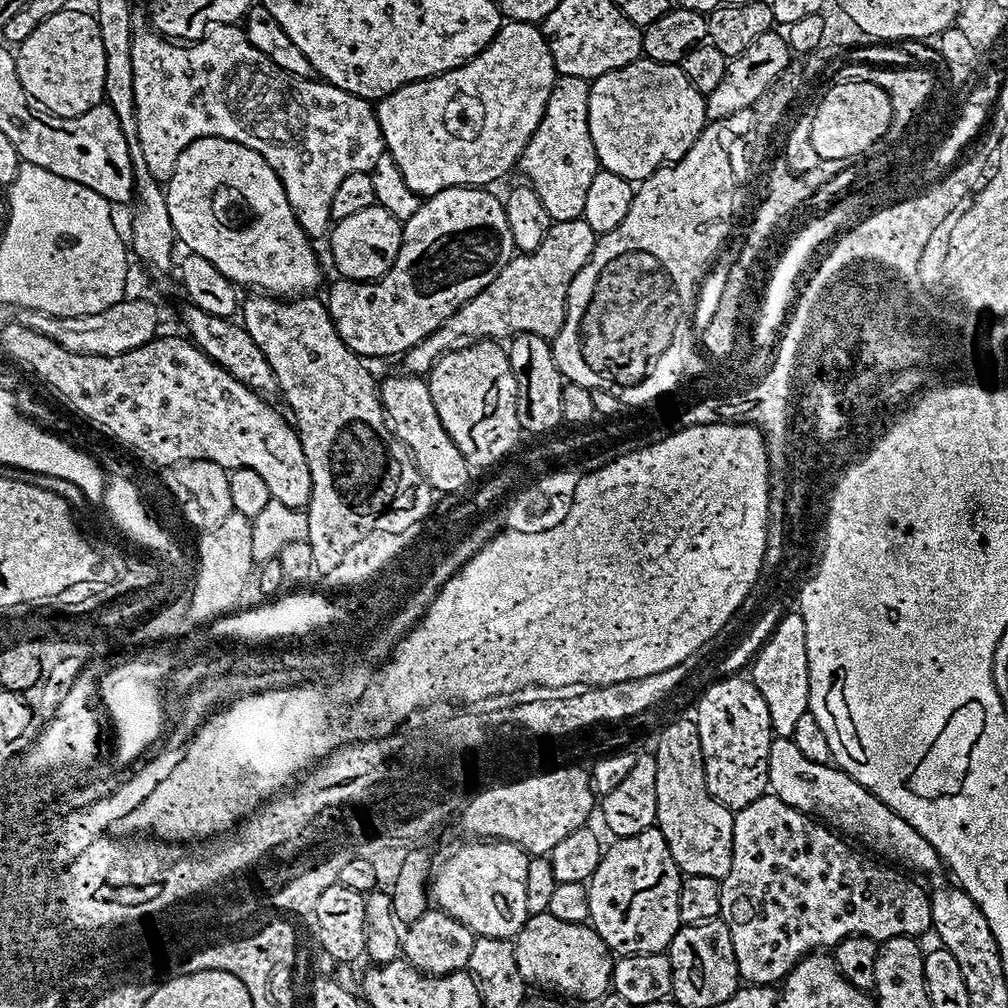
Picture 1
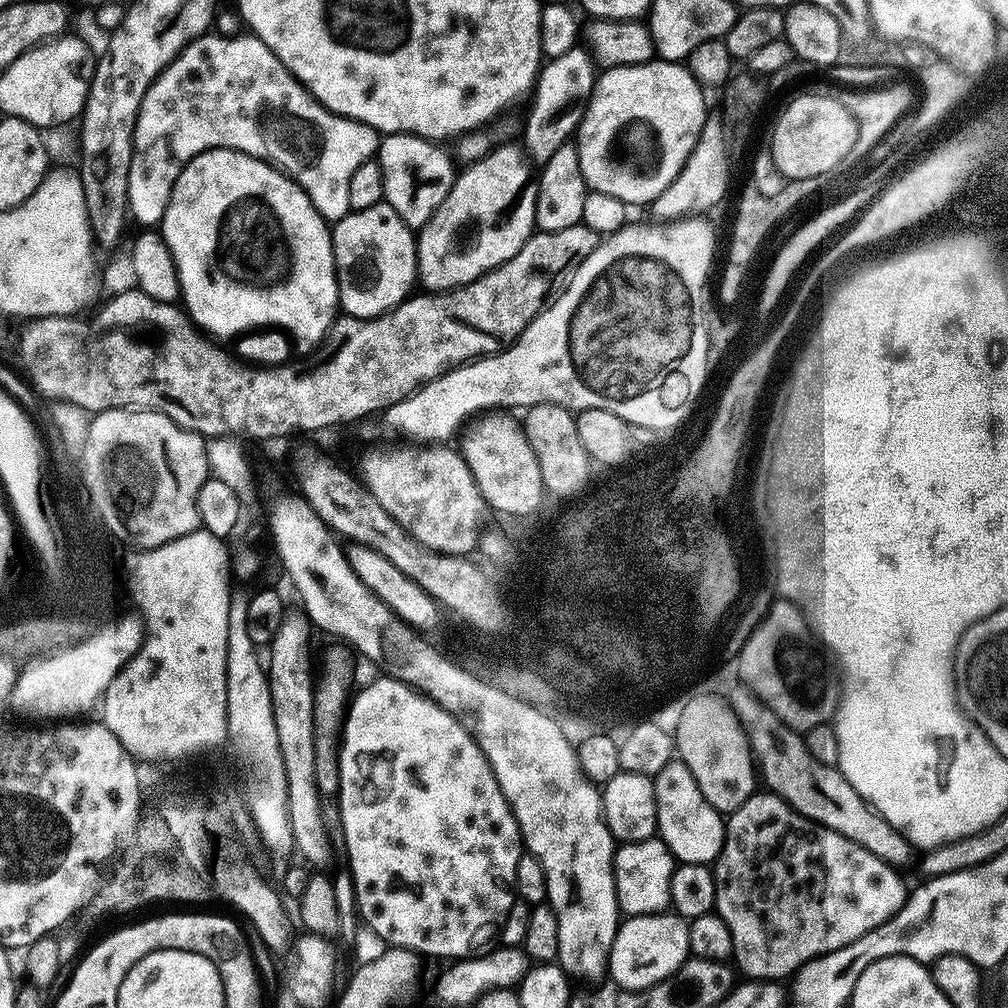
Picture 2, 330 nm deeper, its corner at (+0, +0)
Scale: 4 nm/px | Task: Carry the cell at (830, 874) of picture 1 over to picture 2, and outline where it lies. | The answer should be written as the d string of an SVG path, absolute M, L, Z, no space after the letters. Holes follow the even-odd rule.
M767 790L757 791L745 804L738 806L736 812L727 817L724 845L719 858L714 861L714 871L716 873L716 906L714 911L722 918L722 922L726 922L726 926L730 930L732 956L737 964L735 967L737 969L740 967L748 975L745 977L756 982L783 981L785 979L783 976L789 975L788 977L791 977L800 971L803 964L808 964L812 960L817 960L819 956L825 956L850 942L854 942L854 938L862 938L862 934L874 930L874 926L882 926L882 922L889 920L904 905L906 899L906 887L904 888L899 874L896 873L899 871L893 865L887 864L885 860L874 854L870 854L870 850L858 846L858 842L850 842L850 838L842 838L842 834L829 828L823 828L822 825L816 824L812 820L807 820L806 817L798 814L787 804L781 796L774 796Z

